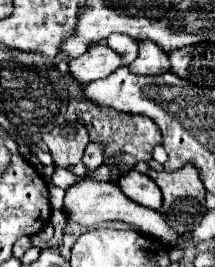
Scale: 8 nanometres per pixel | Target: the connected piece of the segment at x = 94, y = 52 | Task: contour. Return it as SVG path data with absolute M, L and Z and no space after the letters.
M90 45L88 51L76 59L70 59L70 73L76 81L88 83L94 79L108 77L122 65L120 55L108 49L108 45Z

